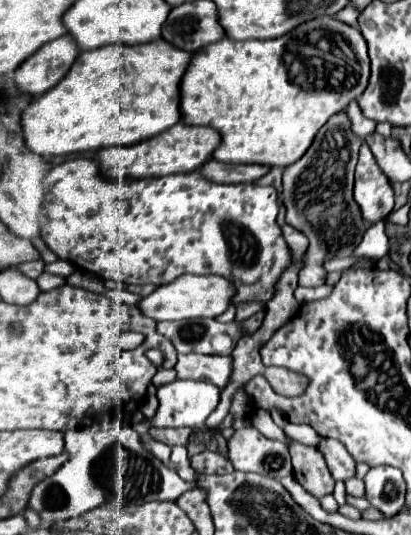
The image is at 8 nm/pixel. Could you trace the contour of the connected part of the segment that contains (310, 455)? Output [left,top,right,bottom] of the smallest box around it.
[291,442,335,498]

